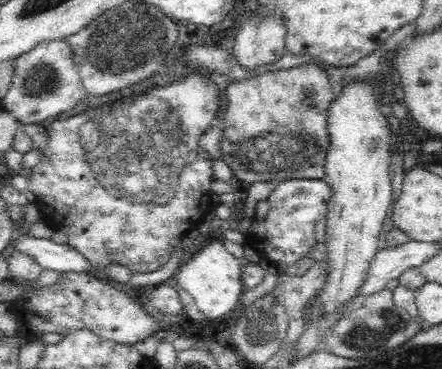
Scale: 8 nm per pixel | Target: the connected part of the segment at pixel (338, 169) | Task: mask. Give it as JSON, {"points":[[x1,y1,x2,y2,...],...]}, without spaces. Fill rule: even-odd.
{"points":[[355,82,355,84,349,84,349,86,345,86,345,88,343,88,341,96,339,96,335,102,332,102,329,108,329,118,327,118,327,123,329,123,328,130,331,138,331,144,329,145,329,152,326,158,326,177,324,178,324,181,330,186,331,198,329,198,327,202,327,212,325,214,325,241,323,242,325,247,327,247,325,248,325,258,323,258,323,261,327,263,327,266,325,266,327,267,327,276,325,276,323,287,319,292,317,292,317,298,312,300,311,310,309,310,307,314,307,322,305,327,310,327,312,324,318,323,320,320,323,320,325,316,330,314,342,312,344,316,347,315,347,313,343,312,343,310,353,297,359,295,357,290,360,289,362,282,365,280,368,274,372,258,377,254,377,251,379,251,379,240,381,240,382,224,387,218,387,211,390,209,392,201,392,183,390,180,389,168,390,159,393,154,392,145,394,143,394,137,391,126,390,124,387,124,385,116,383,116,381,112,377,112,377,98,375,98,375,94,371,94,371,92,383,92,383,88,379,88,379,86,369,86,367,82]]}

